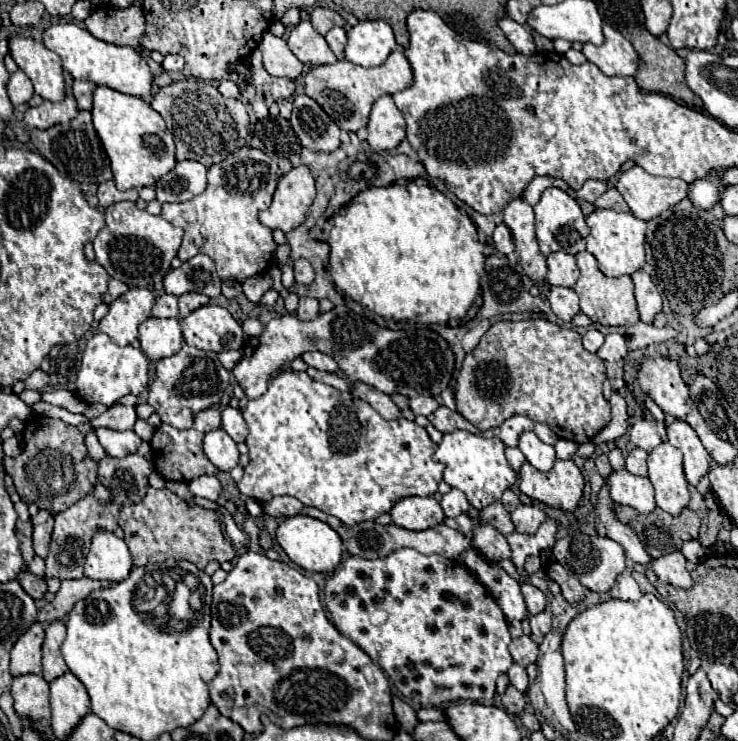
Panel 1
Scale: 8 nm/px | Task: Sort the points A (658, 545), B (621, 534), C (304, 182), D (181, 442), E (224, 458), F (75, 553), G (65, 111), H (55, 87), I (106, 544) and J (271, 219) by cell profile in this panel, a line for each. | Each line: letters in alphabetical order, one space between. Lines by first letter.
A
B
C J
D
E
F
G
H
I

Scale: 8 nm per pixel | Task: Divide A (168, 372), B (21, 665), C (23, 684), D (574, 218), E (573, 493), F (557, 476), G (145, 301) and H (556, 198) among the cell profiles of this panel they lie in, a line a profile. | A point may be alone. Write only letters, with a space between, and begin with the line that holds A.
A
B
C
D H
E F
G

